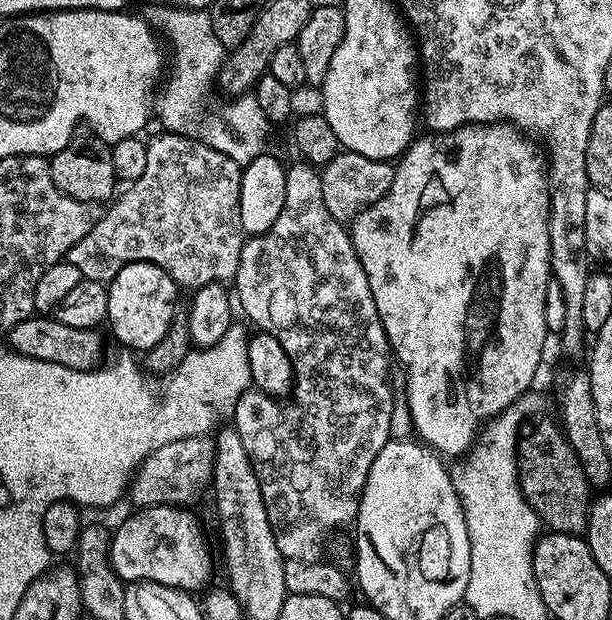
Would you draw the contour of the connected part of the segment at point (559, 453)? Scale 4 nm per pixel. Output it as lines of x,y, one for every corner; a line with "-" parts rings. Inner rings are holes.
543,418
533,421
518,443
520,491
549,531
580,536
588,528
590,487
575,445
560,435
559,428
550,419

